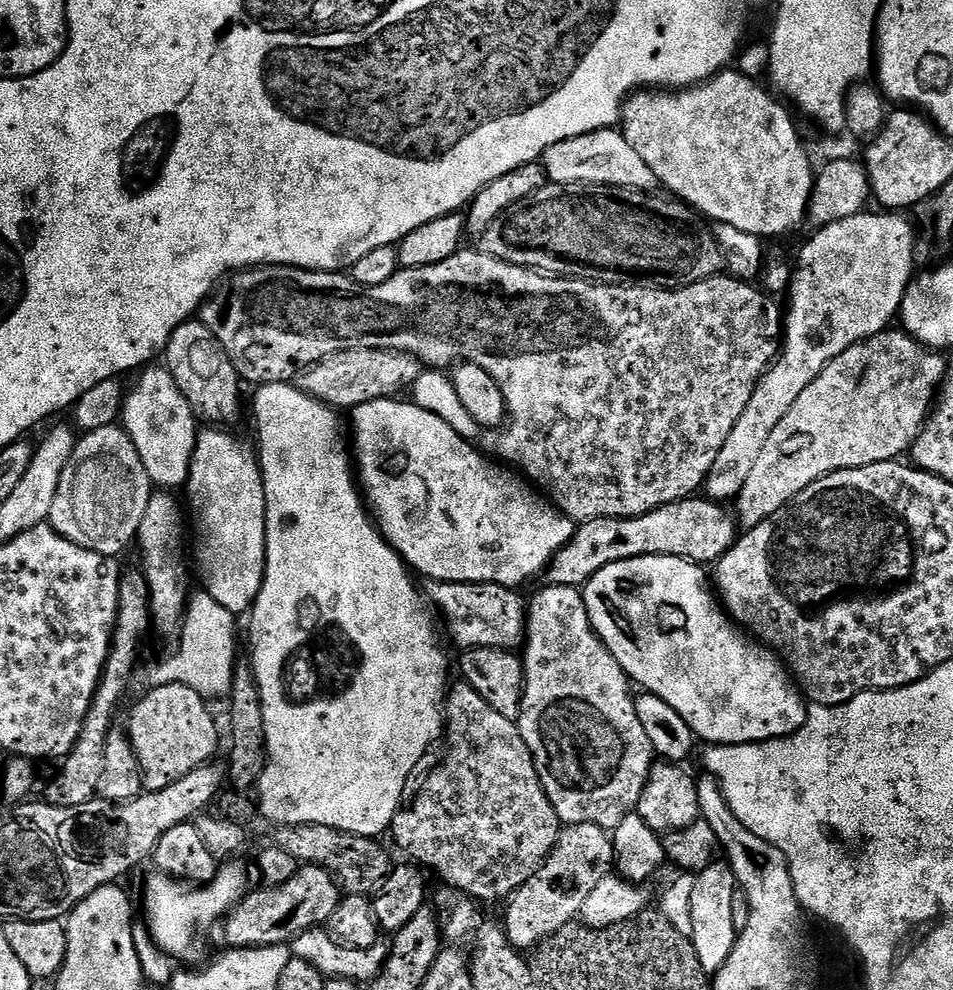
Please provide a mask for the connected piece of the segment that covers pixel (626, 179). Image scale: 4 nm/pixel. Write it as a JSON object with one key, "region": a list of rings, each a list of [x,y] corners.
{"region":[[[603,128],[566,142],[558,142],[544,151],[542,163],[549,181],[554,184],[603,184],[610,188],[627,188],[651,193],[658,181],[654,170],[642,162],[634,146],[626,142],[623,131]]]}

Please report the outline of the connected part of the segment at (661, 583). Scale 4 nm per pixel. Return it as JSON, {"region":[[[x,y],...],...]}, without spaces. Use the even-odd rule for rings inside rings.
{"region":[[[643,556],[642,558],[630,558],[626,562],[614,562],[614,566],[606,566],[606,570],[598,570],[594,578],[584,585],[582,591],[588,617],[592,623],[592,629],[599,636],[602,643],[614,654],[614,658],[622,666],[622,670],[628,675],[629,681],[633,685],[641,684],[645,693],[662,698],[690,726],[693,737],[709,740],[707,743],[712,746],[722,744],[763,744],[769,740],[782,740],[785,736],[793,736],[799,728],[804,725],[808,717],[809,705],[806,697],[800,691],[797,681],[791,672],[788,671],[783,660],[776,655],[773,649],[757,642],[747,631],[741,630],[730,619],[727,611],[722,607],[717,593],[710,587],[710,580],[704,577],[705,569],[699,564],[692,564],[689,560],[674,558],[673,556]]]}

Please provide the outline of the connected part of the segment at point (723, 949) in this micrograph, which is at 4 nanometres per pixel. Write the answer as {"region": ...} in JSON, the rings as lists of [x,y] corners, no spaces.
{"region":[[[727,862],[711,864],[695,873],[694,894],[690,894],[690,922],[692,923],[691,942],[702,962],[702,970],[715,974],[722,970],[726,958],[736,945],[738,935],[738,920],[736,924],[736,896],[738,900],[738,885],[732,865]]]}

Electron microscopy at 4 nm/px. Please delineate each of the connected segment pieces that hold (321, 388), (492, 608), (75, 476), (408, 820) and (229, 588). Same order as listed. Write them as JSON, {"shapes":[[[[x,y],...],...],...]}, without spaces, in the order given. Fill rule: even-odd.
{"shapes":[[[[359,348],[336,352],[327,356],[319,364],[311,365],[299,377],[299,391],[321,400],[329,408],[351,410],[366,402],[390,400],[401,395],[400,392],[411,389],[422,371],[421,361],[405,352],[391,352],[377,348]]],[[[428,580],[426,586],[426,596],[430,601],[431,607],[438,610],[439,615],[442,617],[442,624],[448,627],[448,636],[454,643],[460,647],[460,650],[467,650],[469,648],[493,648],[494,650],[506,650],[507,652],[516,652],[523,649],[524,638],[528,630],[528,606],[525,597],[520,597],[521,594],[517,589],[507,588],[501,584],[471,584],[470,582],[446,582],[445,580]]],[[[116,424],[102,426],[102,430],[85,432],[77,439],[74,454],[66,470],[62,470],[62,482],[58,482],[58,494],[54,498],[50,517],[51,527],[56,529],[59,536],[82,544],[98,554],[119,557],[119,552],[133,547],[138,526],[142,526],[142,514],[146,514],[146,506],[150,506],[153,491],[150,474],[146,474],[146,466],[142,464],[142,458],[128,433]]],[[[467,682],[459,683],[453,683],[449,687],[448,695],[444,701],[446,741],[448,740],[448,753],[444,756],[444,764],[438,765],[425,778],[424,789],[413,798],[412,805],[409,808],[407,805],[403,810],[396,813],[396,816],[392,819],[390,837],[392,836],[393,842],[406,855],[413,856],[417,860],[413,860],[417,865],[423,866],[429,873],[431,873],[430,871],[437,872],[450,887],[464,892],[460,894],[465,897],[476,902],[481,902],[480,900],[502,900],[504,902],[511,898],[522,886],[526,886],[526,882],[530,882],[530,878],[534,878],[534,874],[538,874],[538,870],[544,865],[544,859],[550,854],[550,850],[554,850],[554,846],[558,842],[562,825],[554,806],[550,802],[550,798],[546,798],[546,790],[538,778],[536,763],[522,738],[519,723],[510,718],[502,718],[502,714],[498,714],[498,710],[494,710],[494,706],[490,706],[490,702],[486,702],[486,698],[482,698],[482,694],[478,694],[478,690],[471,688]]],[[[208,426],[197,435],[196,449],[192,455],[192,465],[190,466],[190,474],[188,475],[188,483],[186,485],[186,493],[188,492],[187,507],[196,511],[196,560],[194,556],[194,568],[200,571],[200,580],[203,591],[210,594],[210,598],[214,598],[214,602],[218,602],[222,606],[226,606],[226,610],[230,610],[234,614],[247,613],[255,604],[258,594],[262,590],[262,582],[264,581],[264,571],[266,570],[266,490],[264,489],[264,479],[260,473],[260,462],[258,452],[255,447],[252,448],[244,440],[239,440],[232,433],[232,430],[225,430],[220,426]]]]}

